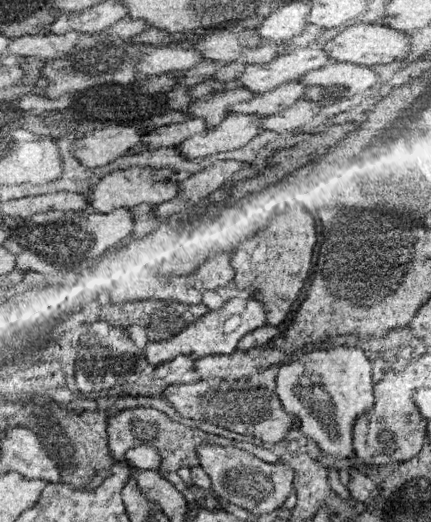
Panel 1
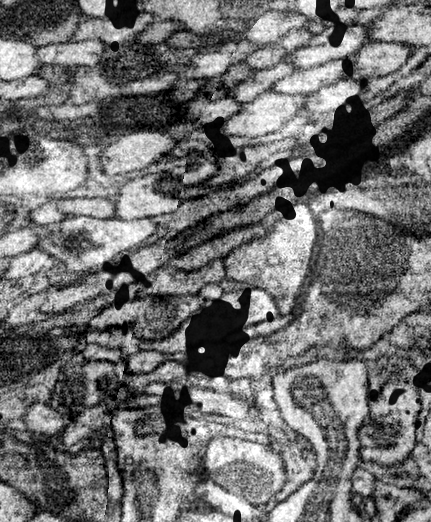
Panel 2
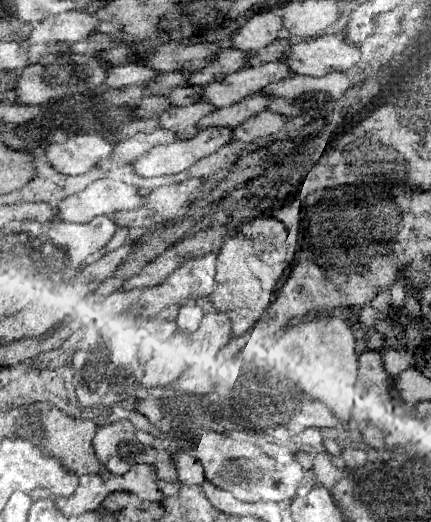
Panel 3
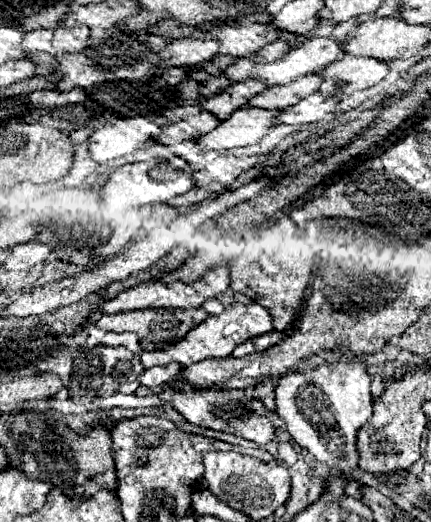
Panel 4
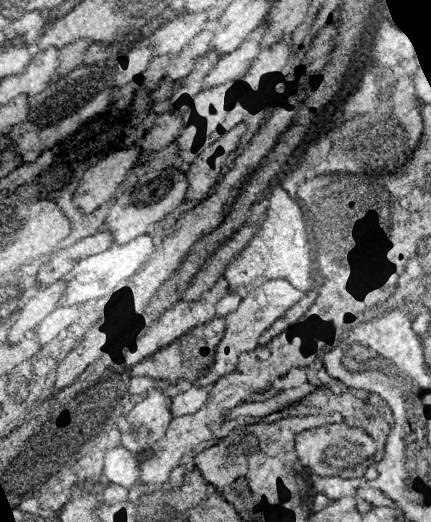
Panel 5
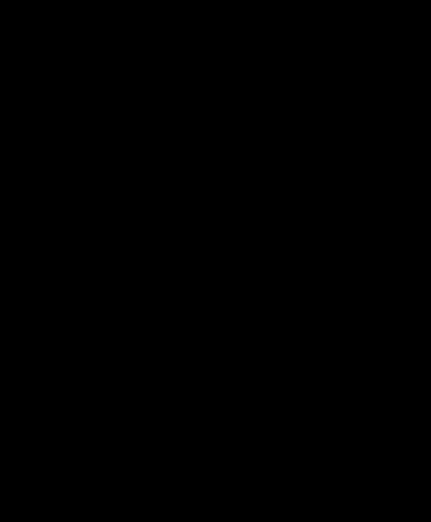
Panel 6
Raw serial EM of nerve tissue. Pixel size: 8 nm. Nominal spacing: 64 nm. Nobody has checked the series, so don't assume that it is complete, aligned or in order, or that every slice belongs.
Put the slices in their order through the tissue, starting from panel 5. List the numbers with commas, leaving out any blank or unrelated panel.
5, 2, 4, 1, 3

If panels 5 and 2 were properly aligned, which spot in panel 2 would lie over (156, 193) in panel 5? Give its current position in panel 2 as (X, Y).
(196, 161)

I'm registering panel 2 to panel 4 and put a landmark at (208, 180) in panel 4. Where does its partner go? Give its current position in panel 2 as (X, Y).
(219, 168)

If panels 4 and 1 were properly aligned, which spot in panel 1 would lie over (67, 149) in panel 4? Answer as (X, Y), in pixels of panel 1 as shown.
(65, 154)

